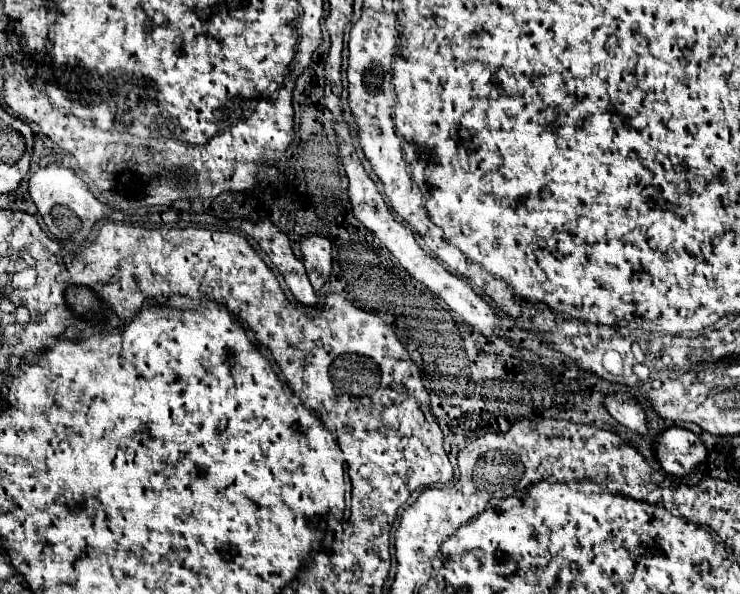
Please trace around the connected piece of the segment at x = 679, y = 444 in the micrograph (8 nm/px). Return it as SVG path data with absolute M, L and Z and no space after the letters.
M669 428L657 438L657 444L653 446L663 470L677 478L689 476L699 464L707 460L705 444L691 430Z

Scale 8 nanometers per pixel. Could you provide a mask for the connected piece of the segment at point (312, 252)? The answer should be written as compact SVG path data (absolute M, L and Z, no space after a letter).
M305 236L301 240L301 252L307 276L319 292L331 276L331 242L321 236Z

